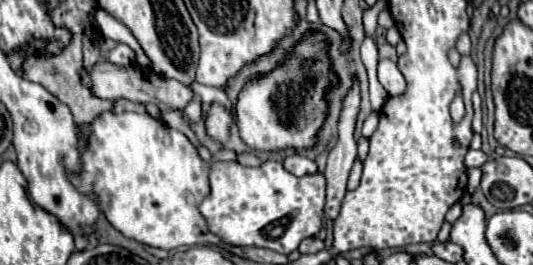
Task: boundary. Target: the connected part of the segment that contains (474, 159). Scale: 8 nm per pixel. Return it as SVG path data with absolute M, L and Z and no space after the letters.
M469 149L467 157L465 157L465 165L467 165L467 167L481 167L485 161L487 161L487 155L485 155L483 151L473 151L473 149Z

